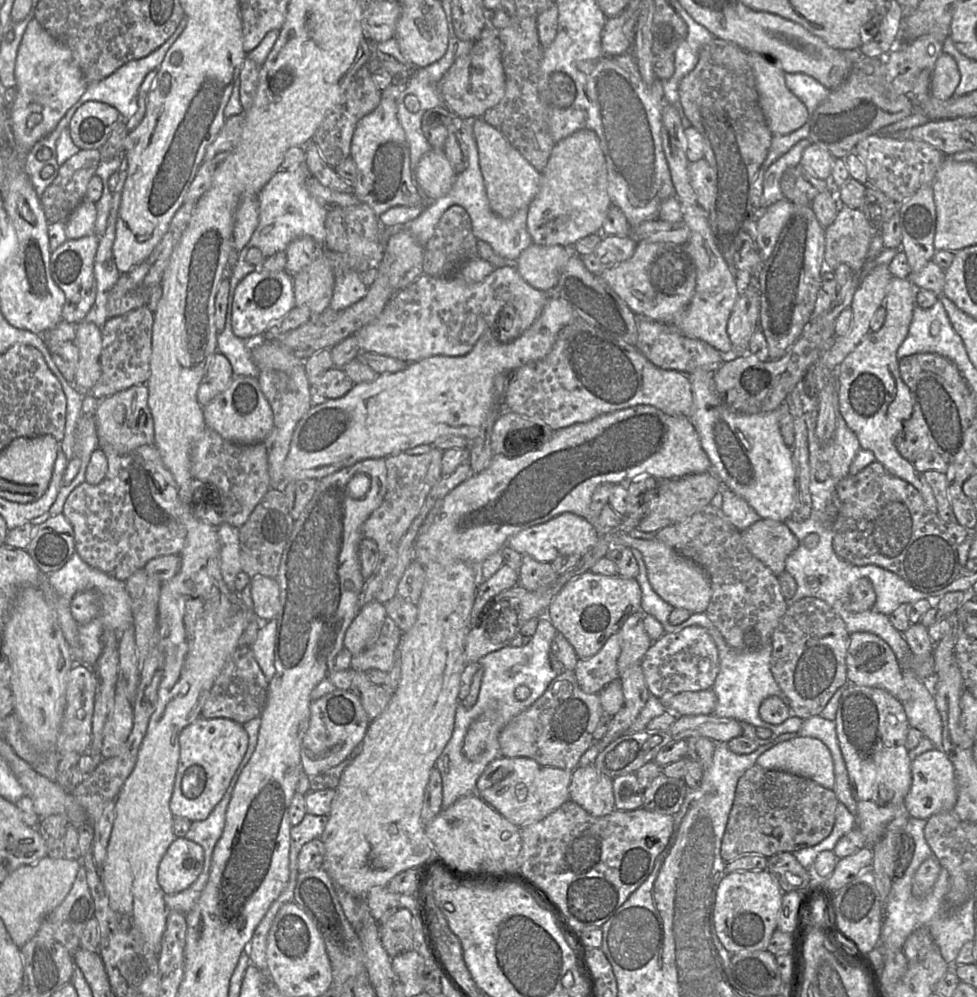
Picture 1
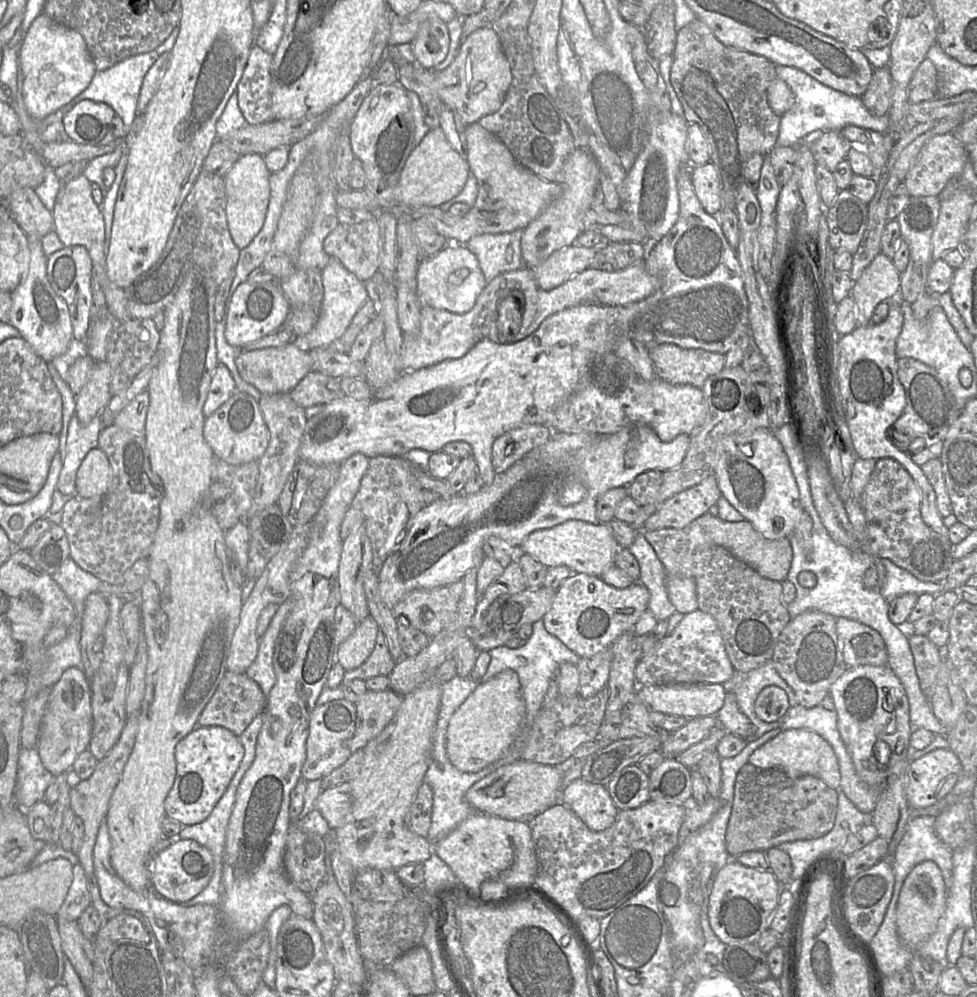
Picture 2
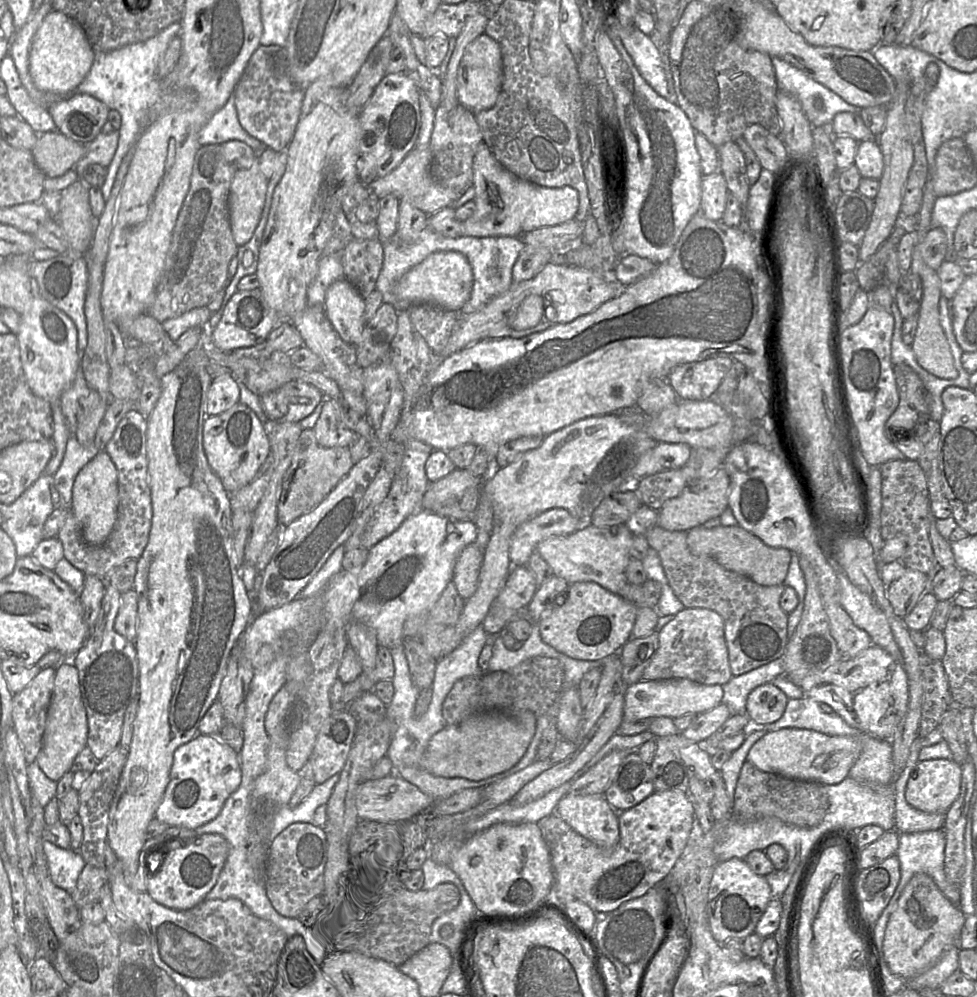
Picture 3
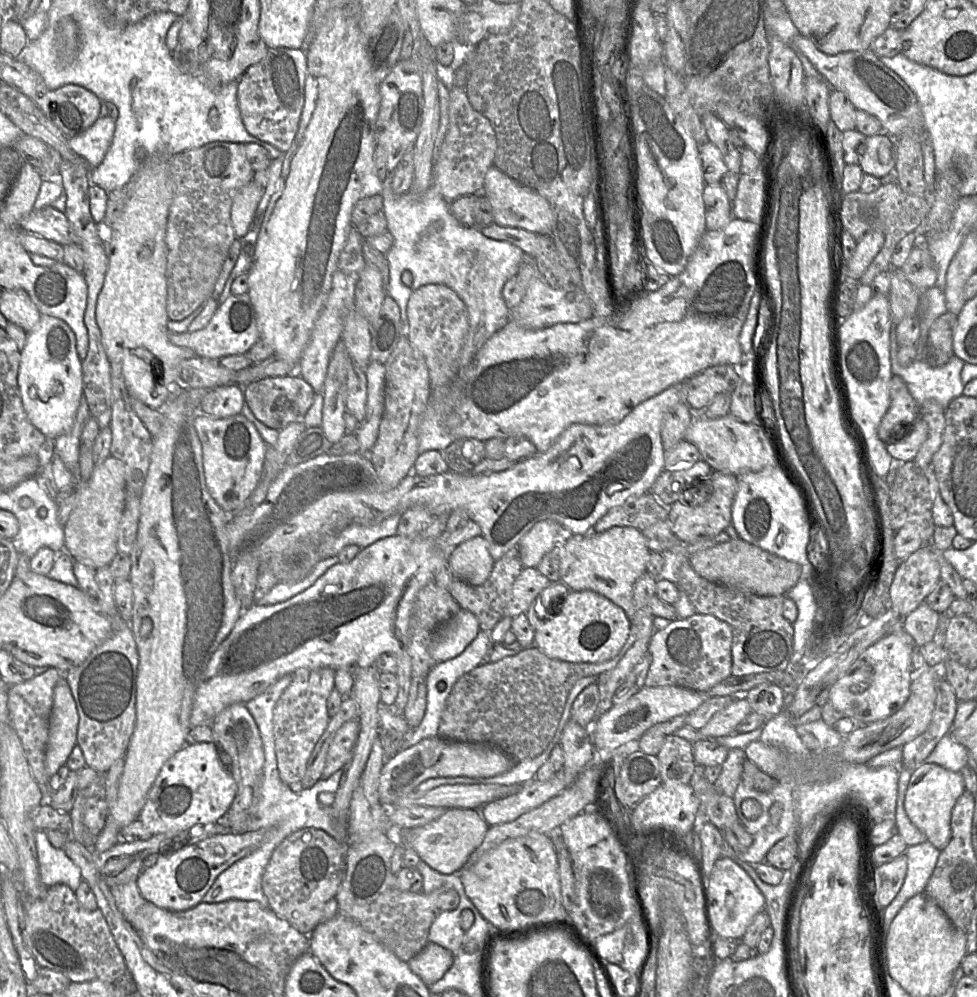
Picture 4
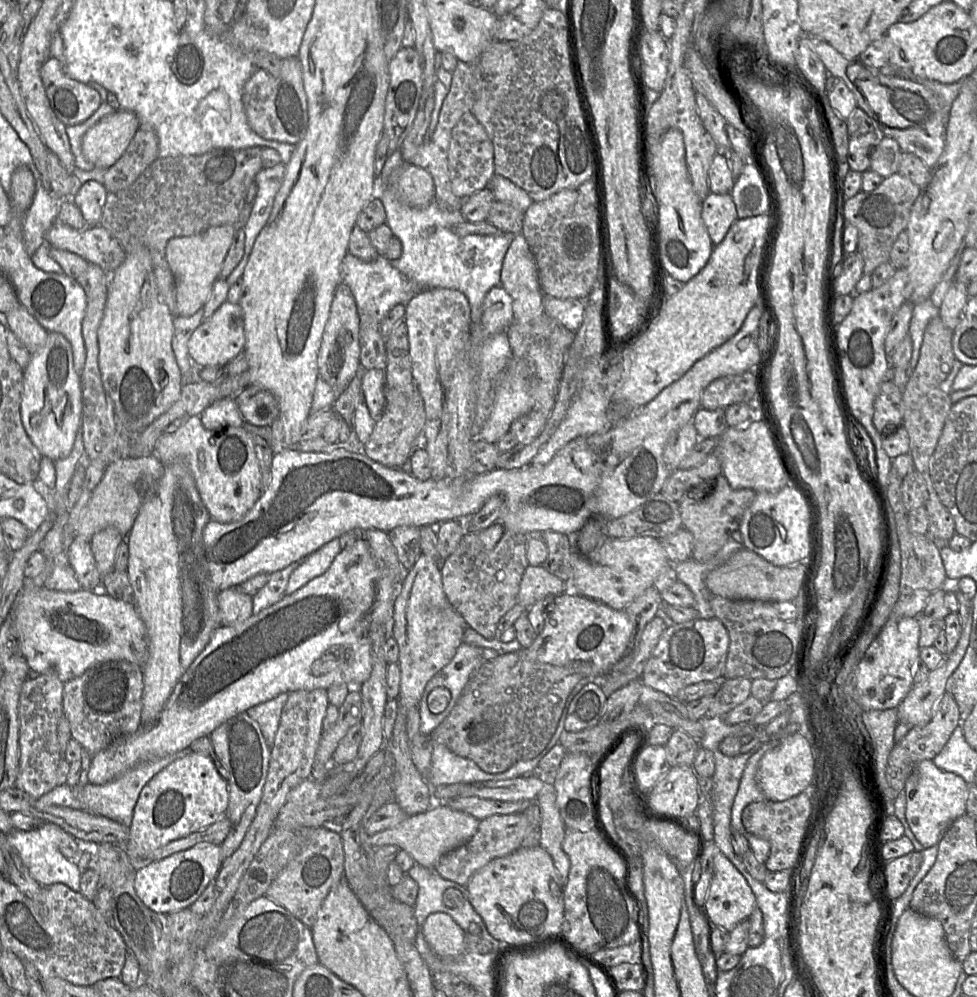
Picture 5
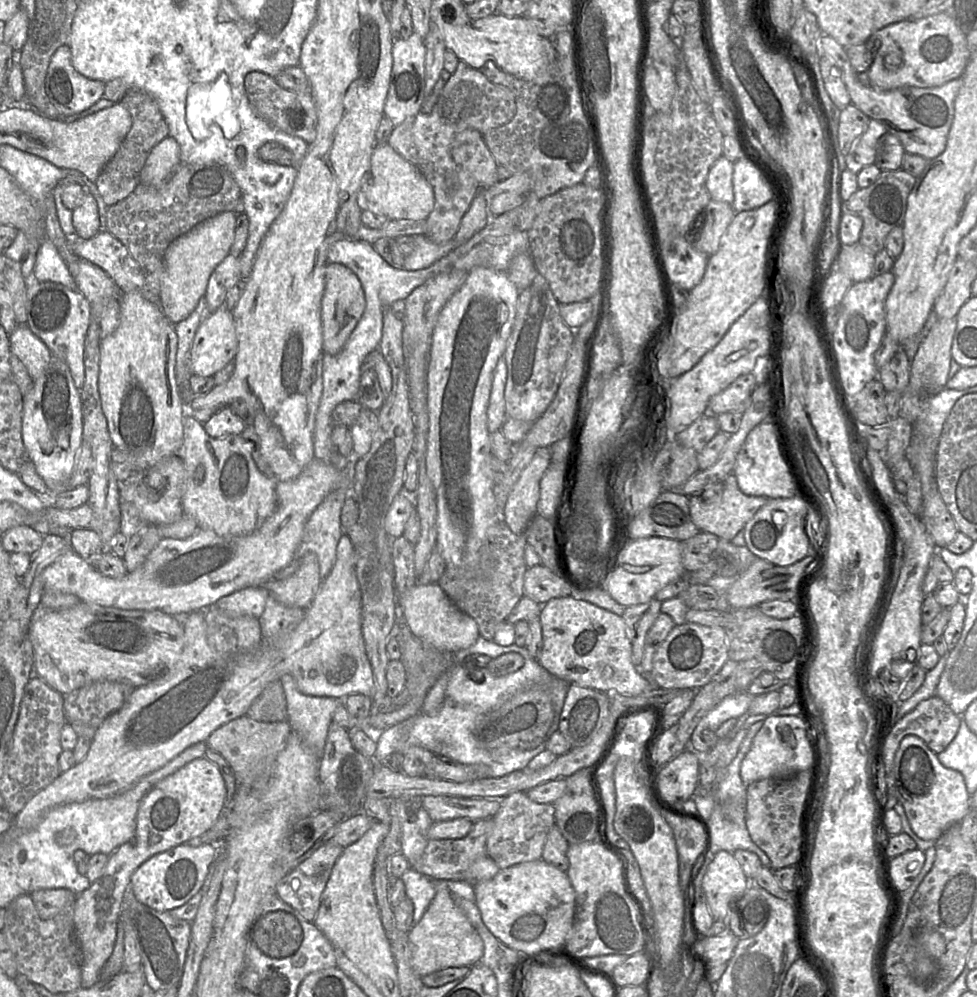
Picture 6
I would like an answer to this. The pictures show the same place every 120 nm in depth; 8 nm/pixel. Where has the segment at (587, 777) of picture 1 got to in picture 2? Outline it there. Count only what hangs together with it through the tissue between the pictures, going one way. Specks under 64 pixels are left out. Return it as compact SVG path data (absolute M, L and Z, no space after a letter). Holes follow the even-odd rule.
M578 778L562 789L562 803L569 807L592 831L612 826L619 810L604 785Z

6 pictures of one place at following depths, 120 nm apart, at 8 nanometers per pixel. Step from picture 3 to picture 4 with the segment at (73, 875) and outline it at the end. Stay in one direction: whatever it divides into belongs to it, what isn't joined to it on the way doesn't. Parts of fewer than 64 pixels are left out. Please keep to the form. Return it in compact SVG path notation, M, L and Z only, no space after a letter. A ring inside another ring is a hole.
M45 831L36 832L35 842L43 884L47 887L65 884L76 892L82 882L81 869L63 849L57 849L52 845Z

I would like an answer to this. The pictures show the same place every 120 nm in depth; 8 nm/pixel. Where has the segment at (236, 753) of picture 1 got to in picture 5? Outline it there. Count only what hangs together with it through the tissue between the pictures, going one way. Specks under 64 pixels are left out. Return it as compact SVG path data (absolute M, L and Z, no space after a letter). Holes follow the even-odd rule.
M191 752L161 770L140 792L129 836L123 845L135 870L157 861L142 857L173 840L199 832L224 817L228 800L228 782L219 774L208 755Z

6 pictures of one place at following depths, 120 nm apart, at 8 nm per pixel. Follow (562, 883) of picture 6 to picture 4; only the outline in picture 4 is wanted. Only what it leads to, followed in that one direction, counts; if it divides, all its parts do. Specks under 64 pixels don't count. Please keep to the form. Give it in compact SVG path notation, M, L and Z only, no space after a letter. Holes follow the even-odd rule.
M532 831L525 836L506 839L475 863L464 865L459 870L459 877L467 897L493 928L517 928L533 921L548 921L565 916L556 851L547 834Z

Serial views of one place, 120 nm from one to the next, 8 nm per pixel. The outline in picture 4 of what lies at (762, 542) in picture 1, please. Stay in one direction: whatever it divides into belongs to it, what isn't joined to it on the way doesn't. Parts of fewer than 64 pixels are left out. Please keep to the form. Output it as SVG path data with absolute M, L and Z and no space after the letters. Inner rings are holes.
M741 538L692 553L689 561L703 578L759 596L786 595L802 574L802 567L798 563L767 552Z

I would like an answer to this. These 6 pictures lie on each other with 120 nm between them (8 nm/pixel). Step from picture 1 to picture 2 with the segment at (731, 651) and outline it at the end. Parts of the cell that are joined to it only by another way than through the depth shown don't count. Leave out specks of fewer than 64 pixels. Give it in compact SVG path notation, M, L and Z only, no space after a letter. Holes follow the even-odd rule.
M772 659L748 672L735 671L733 676L723 685L725 691L731 691L735 694L739 709L754 726L763 724L763 720L755 713L754 703L760 691L765 687L780 687L787 694L790 707L798 704L794 691L777 673Z

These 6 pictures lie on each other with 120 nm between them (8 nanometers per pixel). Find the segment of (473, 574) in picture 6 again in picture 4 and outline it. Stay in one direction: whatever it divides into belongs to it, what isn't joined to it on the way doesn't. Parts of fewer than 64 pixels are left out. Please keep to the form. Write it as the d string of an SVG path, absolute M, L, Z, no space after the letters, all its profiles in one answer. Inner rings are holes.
M514 547L494 562L491 574L483 584L472 586L459 578L453 577L448 591L461 609L472 612L478 618L481 630L490 632L503 617L503 611L511 599L513 583L522 569L518 548Z

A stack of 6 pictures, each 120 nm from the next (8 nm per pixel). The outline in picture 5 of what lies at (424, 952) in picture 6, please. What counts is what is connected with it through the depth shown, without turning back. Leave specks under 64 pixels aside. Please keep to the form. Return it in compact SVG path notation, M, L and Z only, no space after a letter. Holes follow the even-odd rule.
M447 913L430 914L423 923L422 932L429 947L439 958L454 958L464 952L464 931Z

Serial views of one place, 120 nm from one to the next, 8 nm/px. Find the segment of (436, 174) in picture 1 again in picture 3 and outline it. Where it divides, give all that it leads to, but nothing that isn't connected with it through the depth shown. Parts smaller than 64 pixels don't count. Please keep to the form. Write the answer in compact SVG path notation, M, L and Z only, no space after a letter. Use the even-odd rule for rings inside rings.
M430 144L415 145L393 171L384 177L376 177L376 179L366 187L378 198L391 194L400 200L408 200L413 206L425 212L427 215L433 214L439 209L449 206L462 195L451 188L441 186L433 179L430 174L431 162Z

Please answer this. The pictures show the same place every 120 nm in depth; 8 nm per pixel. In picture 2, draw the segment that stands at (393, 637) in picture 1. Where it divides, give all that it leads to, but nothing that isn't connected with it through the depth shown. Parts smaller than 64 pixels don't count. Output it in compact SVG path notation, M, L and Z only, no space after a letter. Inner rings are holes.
M379 629L371 655L361 666L346 671L342 683L348 683L354 679L366 680L378 675L389 675L396 666L395 663L388 649L386 637Z

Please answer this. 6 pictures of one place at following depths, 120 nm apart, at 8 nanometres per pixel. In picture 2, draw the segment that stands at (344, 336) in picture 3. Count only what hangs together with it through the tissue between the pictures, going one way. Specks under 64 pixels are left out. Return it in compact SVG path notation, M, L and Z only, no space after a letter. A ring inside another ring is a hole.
M329 257L322 271L323 300L318 313L318 319L311 331L300 340L301 345L309 349L328 346L339 338L350 325L363 303L368 299L364 282L349 272L341 262Z

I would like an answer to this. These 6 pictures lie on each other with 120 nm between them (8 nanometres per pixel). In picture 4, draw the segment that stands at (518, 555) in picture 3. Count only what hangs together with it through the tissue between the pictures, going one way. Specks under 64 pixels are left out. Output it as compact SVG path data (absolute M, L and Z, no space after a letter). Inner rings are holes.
M553 520L537 522L519 541L517 548L524 567L536 567L542 557L555 545L558 537L567 540L573 536Z

